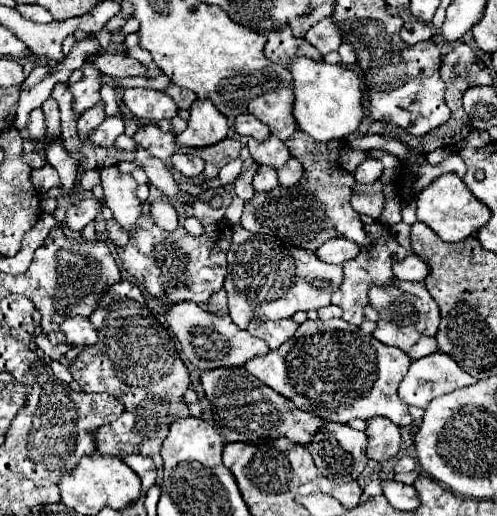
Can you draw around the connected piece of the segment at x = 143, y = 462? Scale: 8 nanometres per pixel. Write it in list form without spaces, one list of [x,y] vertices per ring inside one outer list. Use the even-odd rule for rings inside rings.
[[[127,455],[123,461],[139,475],[141,479],[141,495],[147,493],[147,489],[155,483],[155,465],[149,457],[145,455]]]

